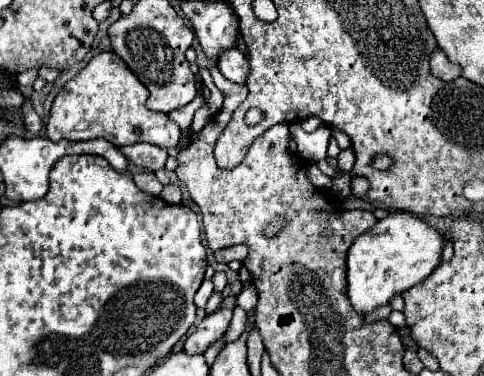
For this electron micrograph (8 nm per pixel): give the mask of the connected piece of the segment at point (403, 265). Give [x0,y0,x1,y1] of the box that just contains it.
[348,213,446,315]

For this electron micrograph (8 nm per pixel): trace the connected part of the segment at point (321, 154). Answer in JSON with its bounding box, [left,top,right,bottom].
[288,123,332,161]

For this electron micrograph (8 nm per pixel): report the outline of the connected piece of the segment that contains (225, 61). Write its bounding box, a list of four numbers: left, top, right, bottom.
[218,47,250,83]

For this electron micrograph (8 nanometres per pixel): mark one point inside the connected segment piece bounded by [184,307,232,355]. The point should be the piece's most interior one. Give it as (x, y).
(214, 326)

